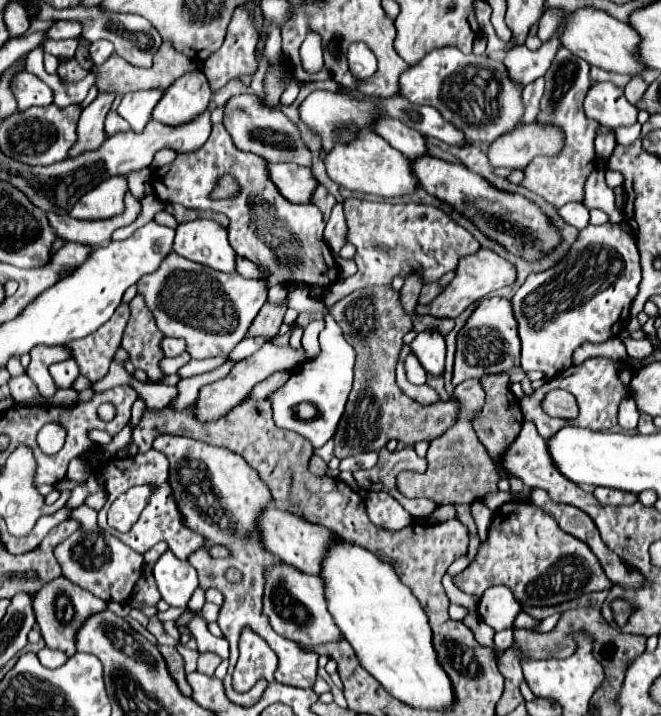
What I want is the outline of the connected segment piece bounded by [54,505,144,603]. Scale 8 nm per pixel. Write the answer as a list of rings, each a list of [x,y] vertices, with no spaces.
[[[88,505],[76,507],[76,519],[80,521],[80,529],[72,533],[66,541],[62,541],[56,549],[54,555],[62,567],[62,575],[72,579],[76,585],[82,589],[94,593],[102,601],[118,601],[126,603],[132,595],[132,587],[142,575],[142,555],[130,549],[126,543],[118,541],[114,535],[104,533],[98,523],[96,523],[98,511],[90,509]]]

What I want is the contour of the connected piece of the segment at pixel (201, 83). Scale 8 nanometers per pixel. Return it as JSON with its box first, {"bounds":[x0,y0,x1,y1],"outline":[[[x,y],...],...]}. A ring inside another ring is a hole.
{"bounds":[152,71,210,127],"outline":[[[190,71],[178,77],[156,105],[152,117],[164,125],[178,127],[194,121],[208,109],[210,87],[202,71]]]}

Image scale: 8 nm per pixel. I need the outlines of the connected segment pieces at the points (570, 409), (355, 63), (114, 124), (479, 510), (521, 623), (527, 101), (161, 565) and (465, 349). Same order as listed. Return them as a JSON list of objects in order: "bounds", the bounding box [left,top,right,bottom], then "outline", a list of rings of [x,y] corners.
[{"bounds":[542,389,578,419],"outline":[[[554,389],[546,393],[546,397],[542,399],[542,409],[546,415],[560,419],[574,419],[578,415],[576,399],[564,389]]]},{"bounds":[350,43,376,81],"outline":[[[356,43],[350,47],[350,73],[356,81],[368,79],[376,71],[376,57],[374,53],[364,45]]]},{"bounds":[104,111,130,137],"outline":[[[110,111],[110,113],[106,115],[104,127],[106,127],[106,135],[108,135],[108,137],[114,135],[114,133],[120,133],[120,131],[128,131],[128,129],[130,129],[128,121],[124,121],[116,111]]]},{"bounds":[470,503,492,543],"outline":[[[472,503],[470,511],[472,511],[472,519],[474,519],[476,527],[478,527],[478,537],[484,543],[488,527],[490,527],[490,521],[492,521],[492,511],[484,503]]]},{"bounds":[514,611,542,629],"outline":[[[520,611],[520,615],[516,617],[516,623],[514,623],[514,627],[526,627],[526,629],[536,629],[536,627],[538,627],[540,623],[542,623],[540,619],[534,619],[532,615],[528,615],[528,613]]]},{"bounds":[522,77,544,123],"outline":[[[544,77],[532,81],[530,85],[524,87],[522,99],[524,99],[524,105],[526,105],[526,113],[522,117],[522,123],[530,123],[530,121],[534,121],[538,117],[542,95],[544,95]]]},{"bounds":[154,549,198,609],"outline":[[[170,549],[160,555],[154,565],[154,579],[162,599],[170,607],[184,609],[188,605],[190,595],[198,587],[196,569],[188,563],[178,559]]]},{"bounds":[452,297,520,385],"outline":[[[502,297],[482,299],[458,333],[452,385],[458,385],[472,377],[480,377],[484,373],[508,371],[518,363],[520,363],[520,339],[516,333],[516,319],[512,317],[510,301]]]}]

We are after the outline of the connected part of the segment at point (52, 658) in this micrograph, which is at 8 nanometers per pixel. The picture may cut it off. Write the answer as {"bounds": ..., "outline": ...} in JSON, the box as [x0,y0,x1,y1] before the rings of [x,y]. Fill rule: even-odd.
{"bounds":[38,647,68,669],"outline":[[[44,647],[38,651],[38,659],[44,667],[48,669],[54,669],[54,667],[60,667],[68,661],[68,657],[62,653],[62,651],[56,651],[56,649],[50,649],[50,647]]]}

